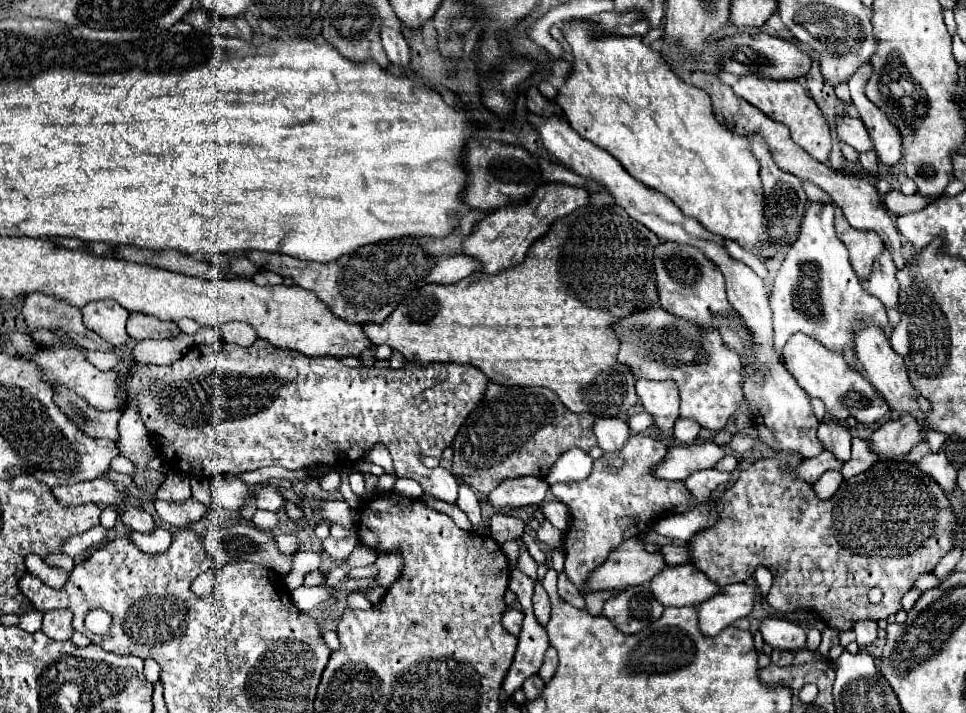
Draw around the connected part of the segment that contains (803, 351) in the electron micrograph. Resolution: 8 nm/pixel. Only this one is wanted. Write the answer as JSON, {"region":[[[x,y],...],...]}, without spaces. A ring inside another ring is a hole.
{"region":[[[794,334],[782,352],[782,362],[788,372],[798,380],[798,384],[806,390],[806,394],[820,398],[826,406],[826,412],[838,422],[846,422],[848,416],[854,416],[862,424],[872,424],[890,414],[888,402],[868,382],[868,378],[862,376],[860,370],[852,368],[840,350],[828,350],[816,338]]]}

